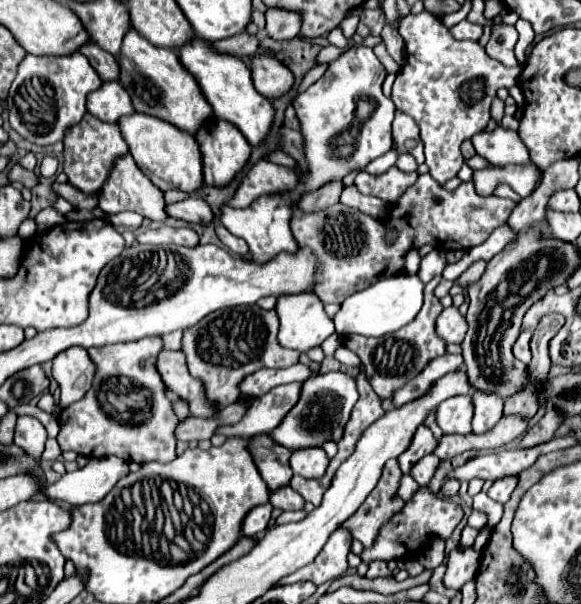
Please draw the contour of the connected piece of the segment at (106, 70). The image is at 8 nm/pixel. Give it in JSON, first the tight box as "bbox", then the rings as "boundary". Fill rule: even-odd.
{"bbox":[81,43,119,81],"boundary":[[[95,43],[83,45],[81,53],[89,59],[89,63],[93,65],[93,69],[99,73],[103,81],[119,81],[119,63],[111,53],[103,51]]]}

